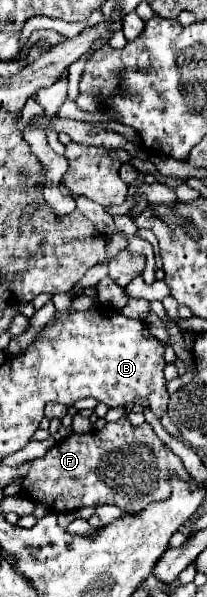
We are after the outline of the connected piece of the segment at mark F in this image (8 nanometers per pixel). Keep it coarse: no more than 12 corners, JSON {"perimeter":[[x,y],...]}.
{"perimeter":[[145,422],[71,434],[21,492],[55,512],[135,512],[189,478]]}

